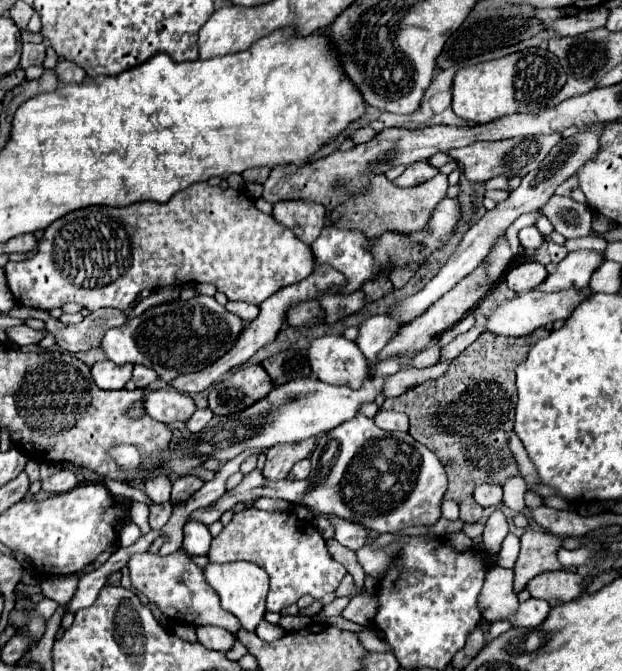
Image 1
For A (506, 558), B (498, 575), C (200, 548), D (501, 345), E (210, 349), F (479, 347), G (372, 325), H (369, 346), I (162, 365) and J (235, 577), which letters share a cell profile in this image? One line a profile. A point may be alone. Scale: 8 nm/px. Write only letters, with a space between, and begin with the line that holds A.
A
B
C
D F
E I
G H
J

